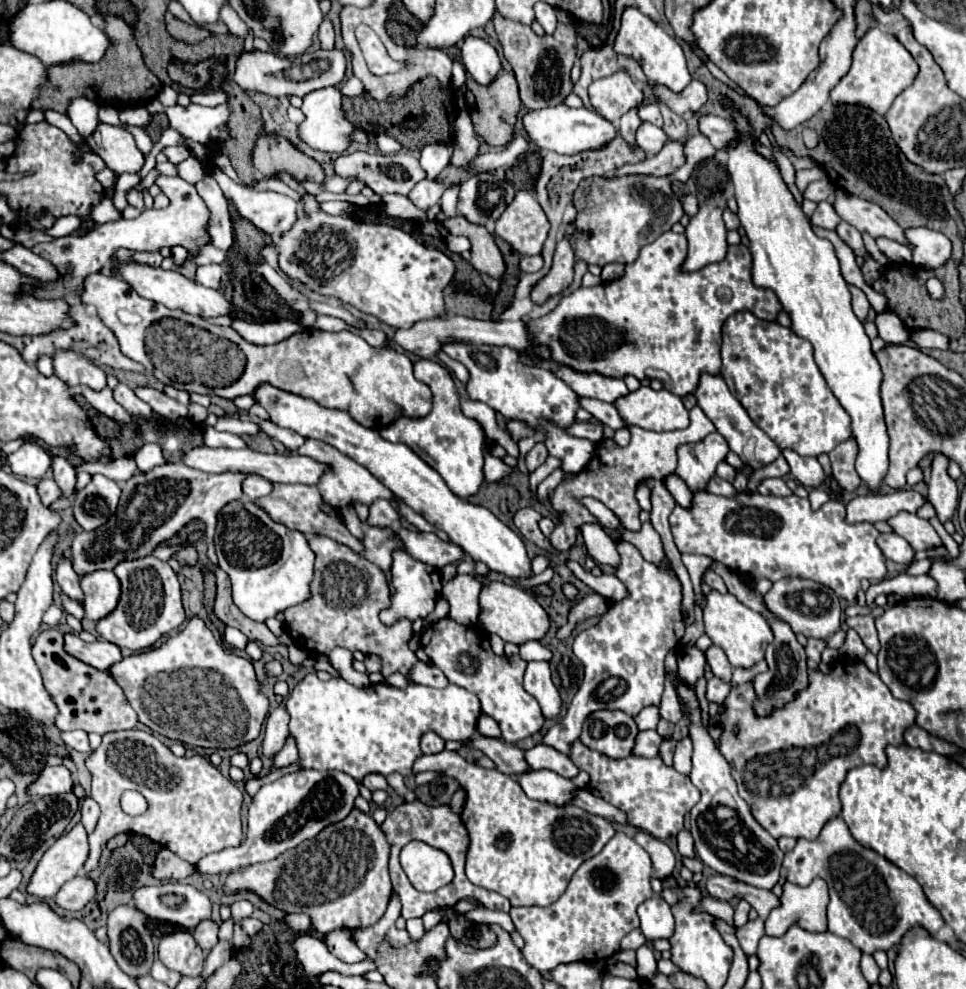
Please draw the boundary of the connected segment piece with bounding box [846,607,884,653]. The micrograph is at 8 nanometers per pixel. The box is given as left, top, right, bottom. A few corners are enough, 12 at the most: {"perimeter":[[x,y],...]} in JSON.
{"perimeter":[[874,607],[868,615],[848,617],[848,627],[856,629],[864,645],[878,653],[876,619],[884,613]]}

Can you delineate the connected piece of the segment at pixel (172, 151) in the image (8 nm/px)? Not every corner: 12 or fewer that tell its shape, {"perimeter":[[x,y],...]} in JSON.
{"perimeter":[[164,147],[168,161],[180,163],[190,153],[182,147]]}

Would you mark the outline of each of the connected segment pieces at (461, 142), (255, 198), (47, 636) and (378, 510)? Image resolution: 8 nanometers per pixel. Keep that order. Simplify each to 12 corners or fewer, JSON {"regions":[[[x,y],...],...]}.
{"regions":[[[468,111],[454,123],[452,165],[468,165],[480,149]],[[214,167],[210,176],[268,235],[296,221],[298,203],[282,193],[252,191]],[[58,629],[32,655],[60,709],[60,731],[132,729],[110,675],[70,657]],[[376,499],[370,505],[366,525],[390,527],[400,515],[386,499]]]}

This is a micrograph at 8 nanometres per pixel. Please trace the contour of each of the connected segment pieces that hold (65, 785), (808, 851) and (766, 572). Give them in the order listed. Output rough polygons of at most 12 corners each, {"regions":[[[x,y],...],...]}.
{"regions":[[[64,765],[46,767],[28,785],[28,797],[68,793],[72,775]],[[842,817],[784,855],[822,877],[828,931],[862,953],[944,925],[914,877],[862,847]],[[696,491],[680,553],[856,603],[886,575],[874,525],[796,495]]]}

